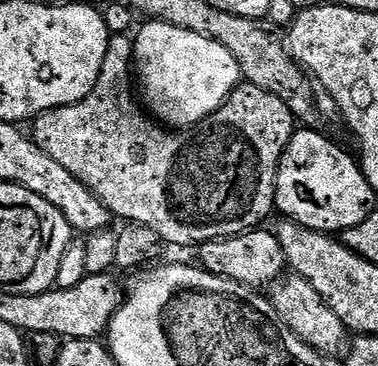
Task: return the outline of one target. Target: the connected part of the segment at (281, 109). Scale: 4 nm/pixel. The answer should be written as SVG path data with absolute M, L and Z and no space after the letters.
M129 35L110 36L109 50L103 59L99 79L95 79L95 87L91 87L89 94L79 103L42 113L32 122L31 136L36 141L37 146L43 151L47 151L47 155L51 155L51 159L55 159L55 163L59 163L59 167L67 167L67 171L71 171L71 175L75 179L82 181L104 203L114 218L122 217L122 222L150 228L166 246L193 245L192 247L199 247L208 241L222 241L225 237L237 237L241 233L248 233L249 230L258 228L264 222L261 220L269 212L274 212L276 208L279 163L282 161L282 156L297 130L297 118L291 109L278 96L271 95L263 91L262 88L255 87L254 84L245 81L238 84L224 104L207 120L201 122L197 128L192 131L170 131L158 124L156 120L150 119L146 110L135 100L135 89L131 84L133 43L134 38Z

